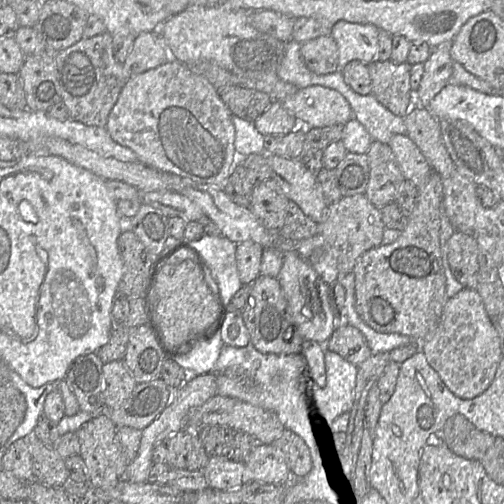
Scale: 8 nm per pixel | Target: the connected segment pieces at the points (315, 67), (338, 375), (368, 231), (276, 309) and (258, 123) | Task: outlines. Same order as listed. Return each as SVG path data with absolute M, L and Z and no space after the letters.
M324 35L304 42L301 55L306 66L316 74L338 71L338 45L332 35Z
M325 353L326 380L324 385L308 381L308 399L317 422L328 426L344 413L349 413L354 402L357 366L338 353Z
M365 194L342 196L336 203L329 204L324 221L317 223L319 233L335 251L339 278L353 271L358 258L364 252L382 244L385 226L380 209Z
M259 275L252 283L242 319L249 333L249 343L262 354L301 356L305 341L290 320L287 302L277 278Z
M273 101L270 107L254 121L254 125L263 135L285 135L301 124L281 101Z

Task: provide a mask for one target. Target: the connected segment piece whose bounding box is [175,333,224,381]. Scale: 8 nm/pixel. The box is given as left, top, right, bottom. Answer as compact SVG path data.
M220 333L209 341L197 344L189 354L177 357L175 362L186 371L186 381L197 375L209 373L223 346Z

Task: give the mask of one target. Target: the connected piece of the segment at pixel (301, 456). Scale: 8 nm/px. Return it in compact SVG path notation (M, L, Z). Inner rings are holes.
M284 429L271 445L285 457L294 478L304 478L310 472L312 464L309 450L299 436Z

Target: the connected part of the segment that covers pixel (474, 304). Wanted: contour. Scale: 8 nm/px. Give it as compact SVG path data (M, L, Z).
M462 288L448 298L433 335L421 344L429 365L458 398L473 399L493 382L503 354L500 339L475 288Z

